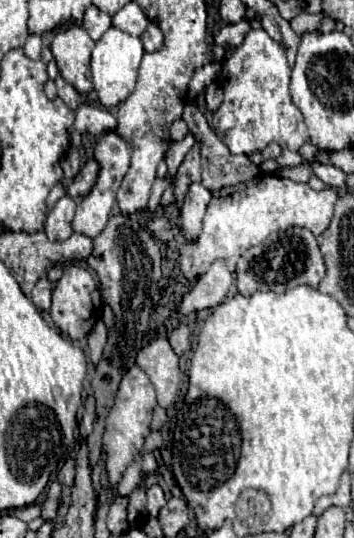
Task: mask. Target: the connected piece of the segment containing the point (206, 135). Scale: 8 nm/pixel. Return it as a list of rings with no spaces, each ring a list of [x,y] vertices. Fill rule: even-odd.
[[[186,102],[183,111],[183,120],[189,124],[189,128],[195,134],[195,138],[203,142],[203,148],[201,148],[201,168],[203,168],[203,186],[207,190],[219,190],[219,188],[225,188],[225,186],[235,186],[235,184],[253,180],[257,176],[257,172],[259,172],[257,166],[253,162],[249,162],[247,156],[235,156],[235,154],[229,152],[229,148],[209,128],[207,118],[203,116],[203,112],[201,112],[196,104]],[[193,112],[195,112],[195,116],[193,116]],[[197,118],[199,118],[199,122],[197,122]]]

